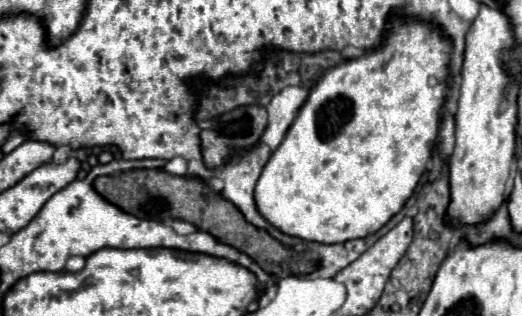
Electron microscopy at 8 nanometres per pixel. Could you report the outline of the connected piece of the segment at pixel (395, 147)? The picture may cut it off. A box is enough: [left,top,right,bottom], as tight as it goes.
[254,20,452,244]

